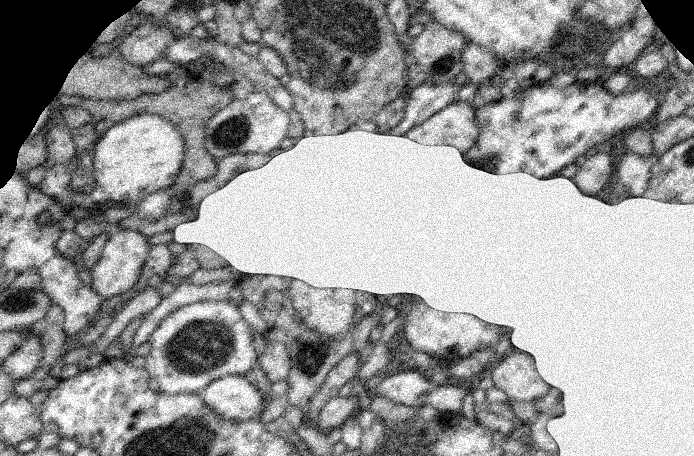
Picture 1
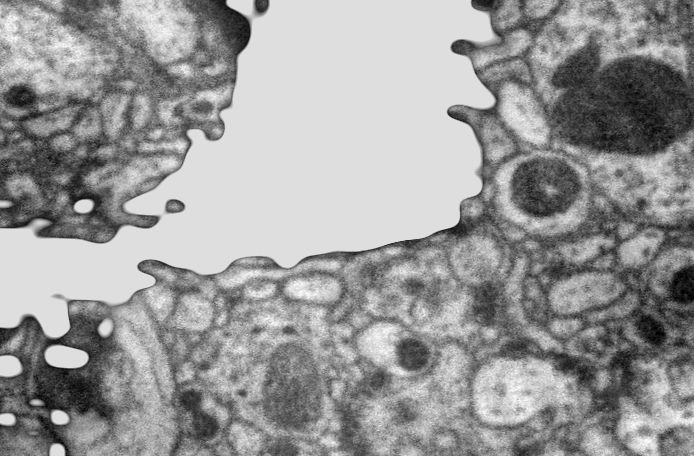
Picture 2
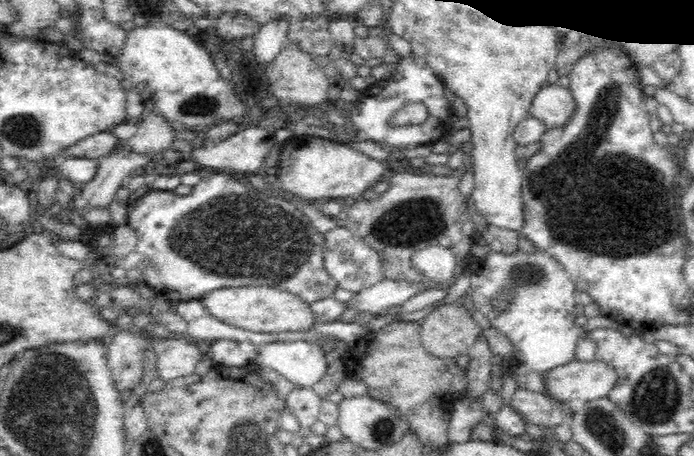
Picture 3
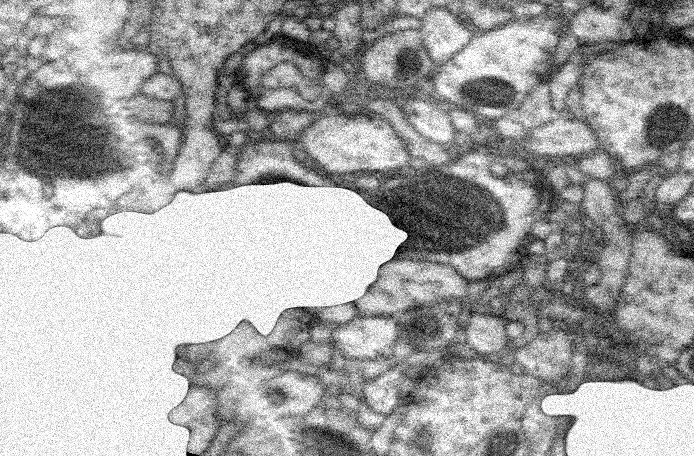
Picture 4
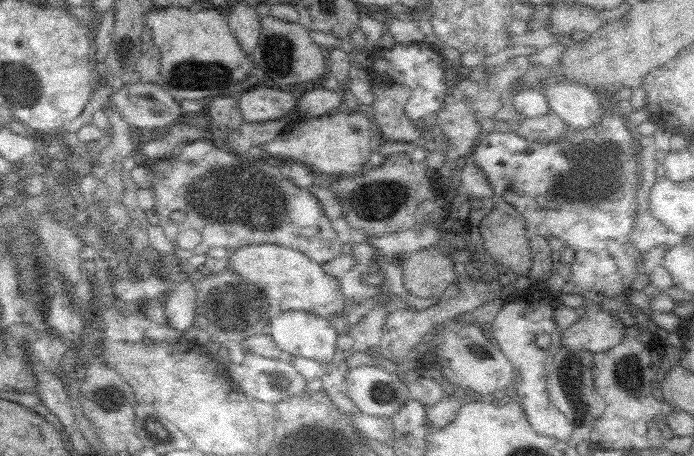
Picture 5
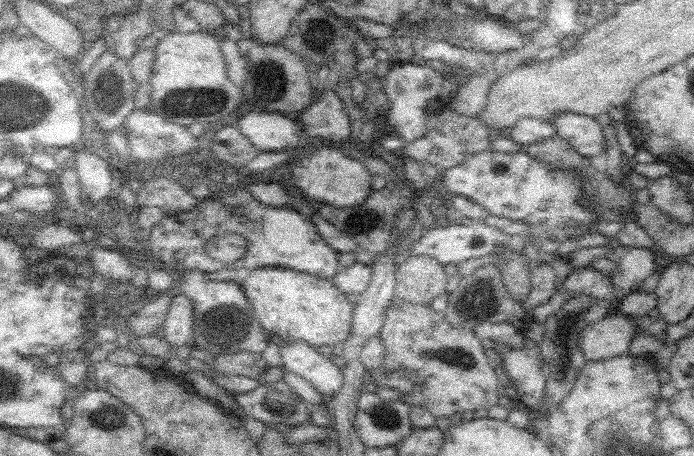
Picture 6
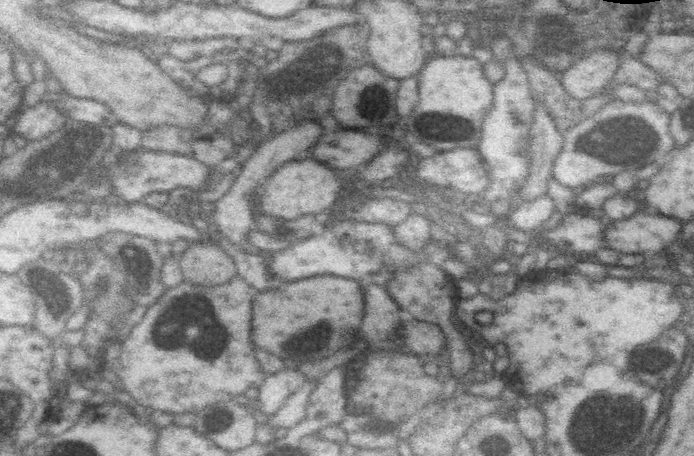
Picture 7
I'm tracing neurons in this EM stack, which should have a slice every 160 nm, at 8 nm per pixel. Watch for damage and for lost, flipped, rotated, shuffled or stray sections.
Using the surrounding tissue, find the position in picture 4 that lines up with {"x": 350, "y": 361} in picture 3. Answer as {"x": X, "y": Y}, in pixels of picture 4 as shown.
{"x": 329, "y": 331}

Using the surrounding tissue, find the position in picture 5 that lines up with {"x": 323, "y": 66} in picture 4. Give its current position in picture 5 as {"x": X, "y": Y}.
{"x": 356, "y": 60}

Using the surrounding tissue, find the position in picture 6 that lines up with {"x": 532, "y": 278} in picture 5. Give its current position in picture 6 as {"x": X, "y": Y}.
{"x": 521, "y": 293}

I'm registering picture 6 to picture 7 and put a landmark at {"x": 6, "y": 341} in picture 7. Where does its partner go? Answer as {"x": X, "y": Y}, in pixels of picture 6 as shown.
{"x": 612, "y": 371}

